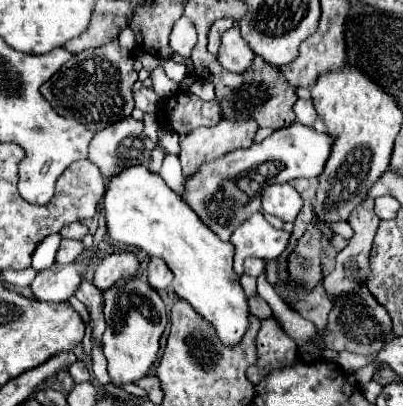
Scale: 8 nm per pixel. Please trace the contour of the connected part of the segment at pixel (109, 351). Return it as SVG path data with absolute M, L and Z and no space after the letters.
M140 277L122 279L114 287L104 291L104 317L104 355L108 359L108 373L112 377L112 383L122 385L142 379L156 361L160 349L158 341L168 323L166 307L158 291Z

